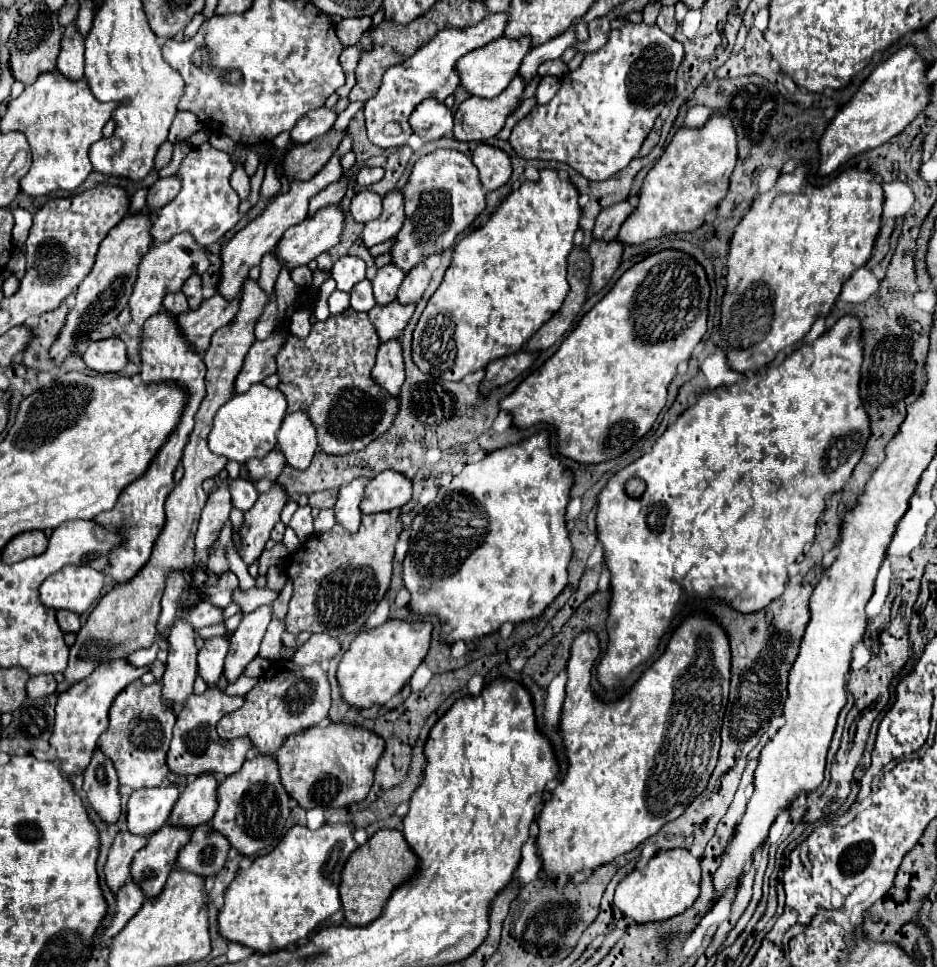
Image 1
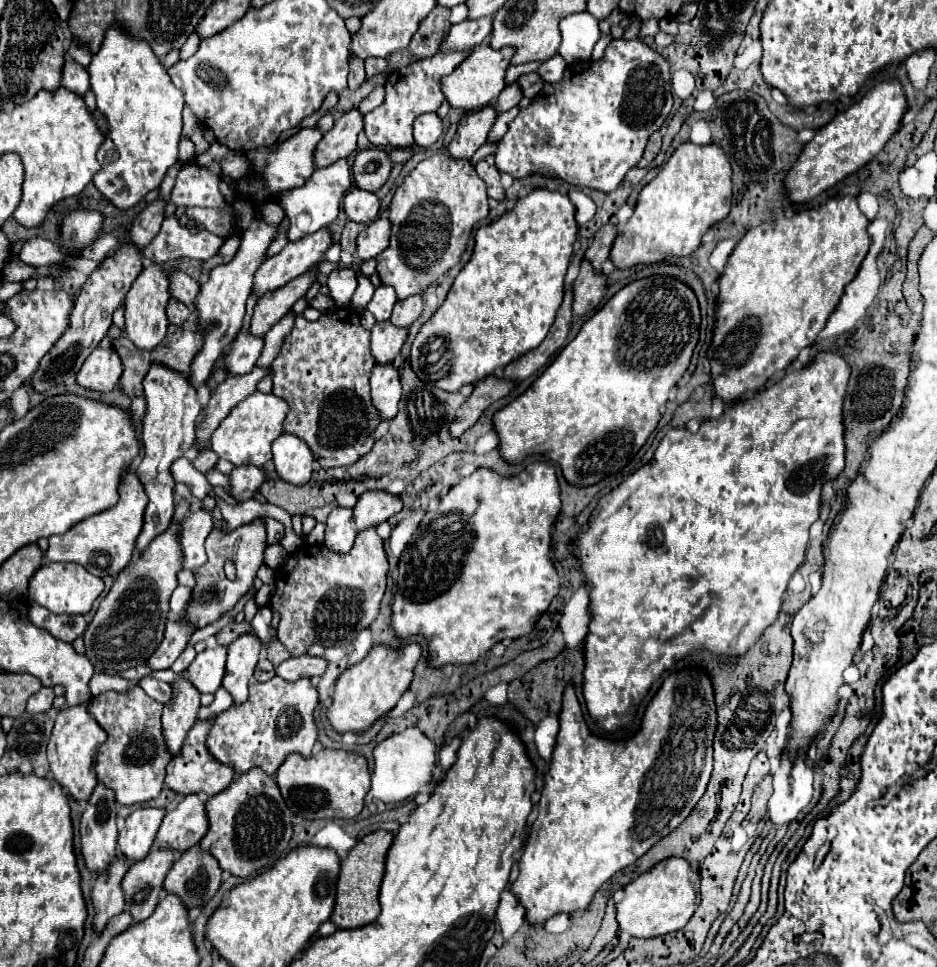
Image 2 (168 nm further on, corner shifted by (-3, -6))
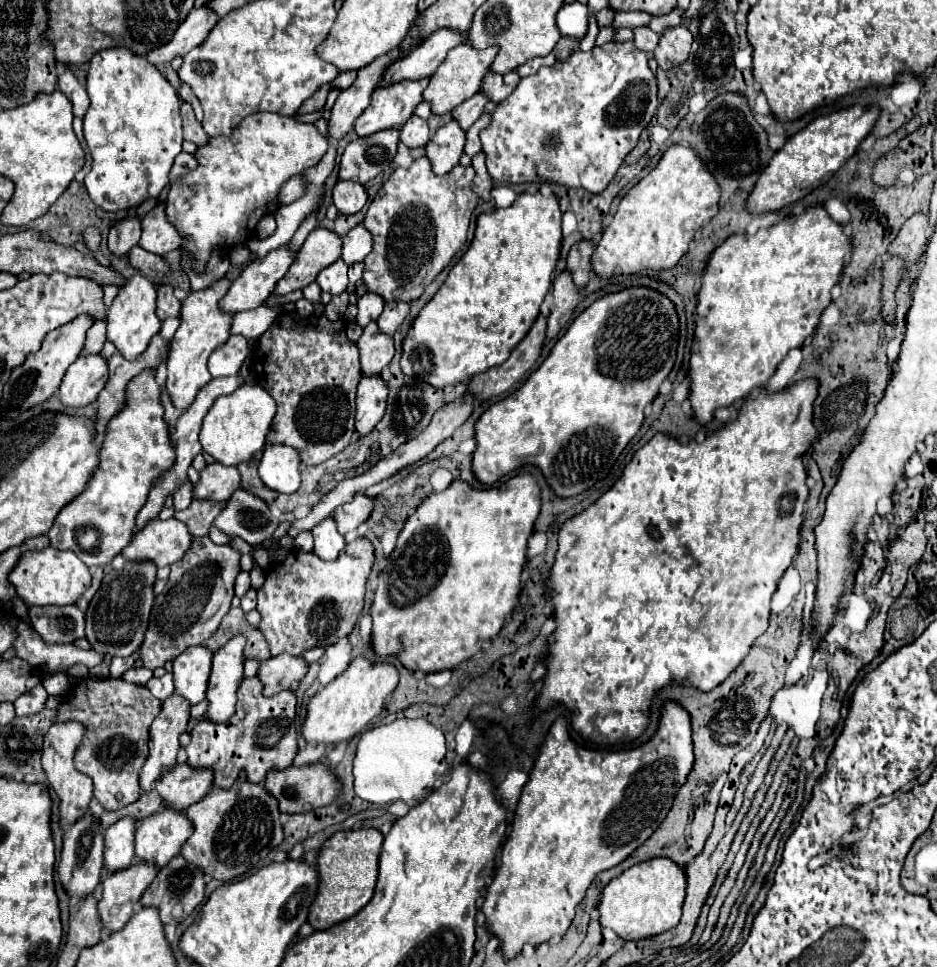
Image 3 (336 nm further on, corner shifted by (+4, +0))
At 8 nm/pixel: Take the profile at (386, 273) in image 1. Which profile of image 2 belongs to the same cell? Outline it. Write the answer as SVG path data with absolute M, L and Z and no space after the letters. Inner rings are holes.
M380 285L372 297L372 301L368 303L368 311L372 311L372 315L376 317L376 321L386 321L392 315L392 307L398 301L396 291L388 285Z

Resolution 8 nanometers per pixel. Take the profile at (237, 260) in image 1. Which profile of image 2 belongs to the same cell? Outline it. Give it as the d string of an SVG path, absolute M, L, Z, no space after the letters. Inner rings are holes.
M254 221L248 227L248 231L244 231L240 249L236 251L234 259L226 265L218 265L216 269L212 269L210 279L202 285L200 295L196 297L196 309L198 309L200 325L206 327L212 321L214 329L210 329L206 333L206 343L202 347L202 351L196 355L196 359L192 361L192 371L190 371L188 379L192 379L194 387L200 387L208 381L216 361L220 359L220 355L224 351L230 349L230 343L240 333L242 319L244 319L244 313L246 313L246 299L252 293L252 285L254 285L254 273L266 261L266 249L278 237L278 231L280 231L280 225L268 225L264 221Z

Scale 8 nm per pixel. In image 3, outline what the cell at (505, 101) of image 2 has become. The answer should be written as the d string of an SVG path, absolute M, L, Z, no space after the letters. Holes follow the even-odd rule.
M475 93L473 97L469 97L469 99L463 101L461 105L457 105L457 107L451 111L451 115L453 115L453 119L459 123L459 127L461 127L463 131L467 131L467 129L481 117L485 105L487 105L485 97L481 97L481 93Z

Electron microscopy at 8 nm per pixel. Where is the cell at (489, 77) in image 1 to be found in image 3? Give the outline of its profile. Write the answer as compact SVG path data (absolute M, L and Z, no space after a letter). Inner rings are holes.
M469 43L465 45L457 45L455 49L449 49L445 61L437 67L437 71L431 75L427 89L423 91L425 101L431 103L431 113L433 115L445 115L449 113L453 107L457 107L459 103L463 103L465 99L469 99L471 95L475 95L479 91L481 85L481 77L489 71L489 65L493 63L495 55L497 55L497 47L489 47L485 51L473 51L473 47Z

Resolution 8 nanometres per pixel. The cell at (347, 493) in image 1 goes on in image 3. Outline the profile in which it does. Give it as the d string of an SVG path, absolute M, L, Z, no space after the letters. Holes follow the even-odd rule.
M327 517L325 521L321 521L321 525L313 529L313 537L315 537L313 553L323 561L337 559L337 555L345 547L345 539L341 533L337 533L337 527L333 525L333 517Z

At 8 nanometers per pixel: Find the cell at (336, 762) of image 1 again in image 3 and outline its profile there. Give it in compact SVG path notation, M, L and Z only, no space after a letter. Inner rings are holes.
M321 763L305 765L305 767L287 767L285 771L269 771L265 779L265 789L279 803L281 813L305 813L309 809L317 809L335 801L341 791L341 783L333 775L333 771Z

